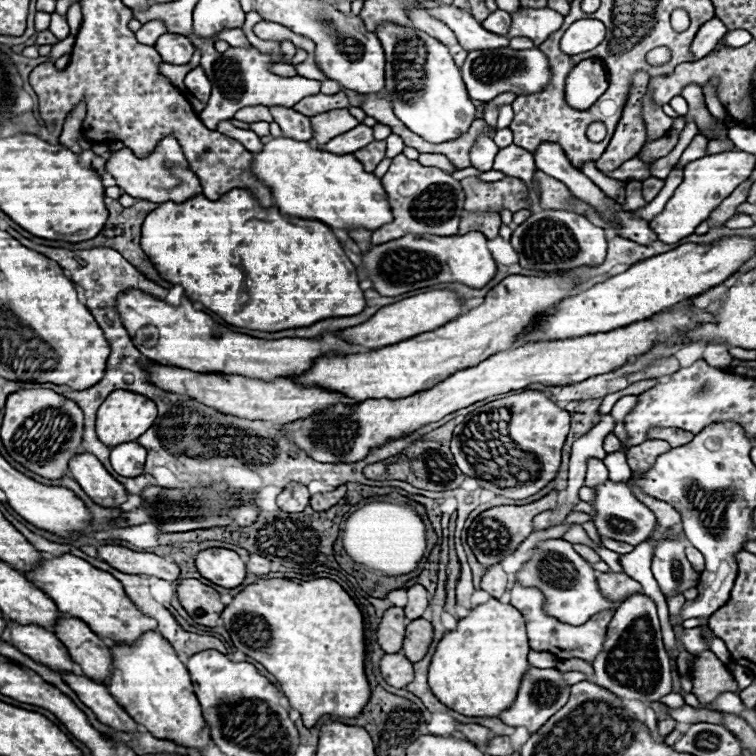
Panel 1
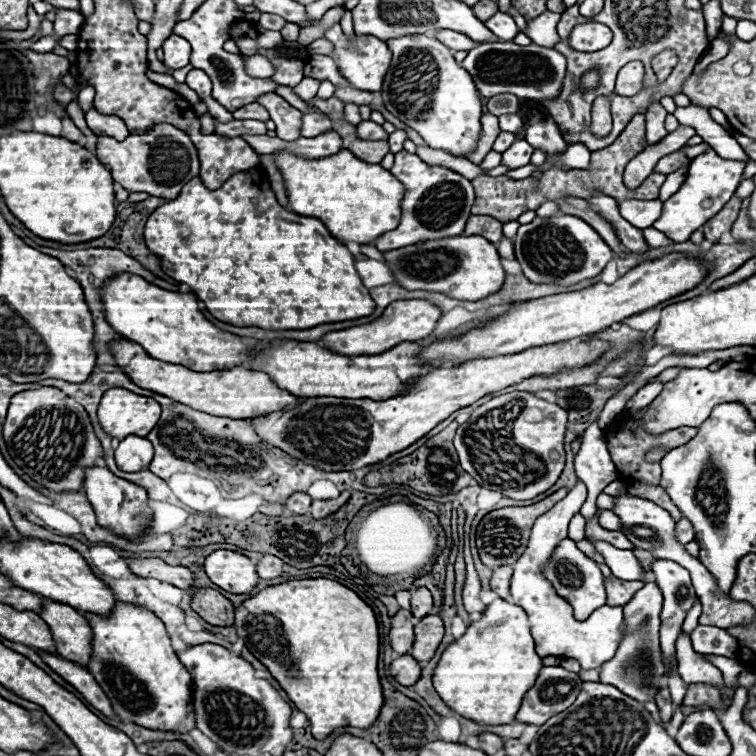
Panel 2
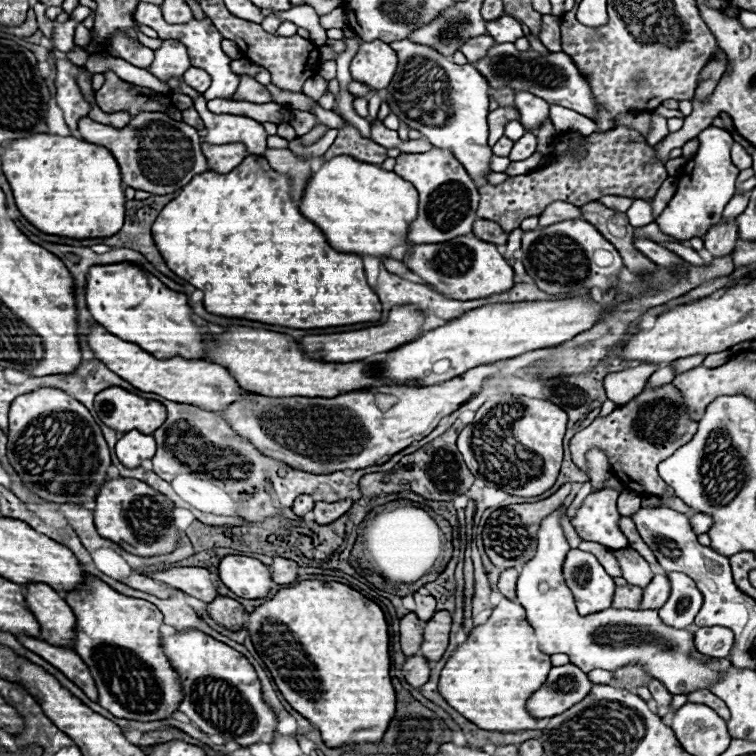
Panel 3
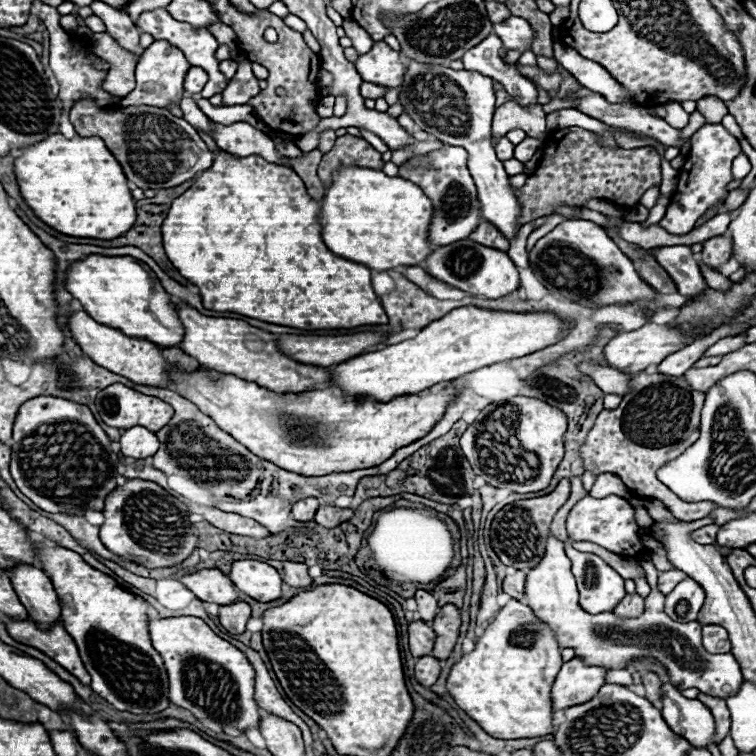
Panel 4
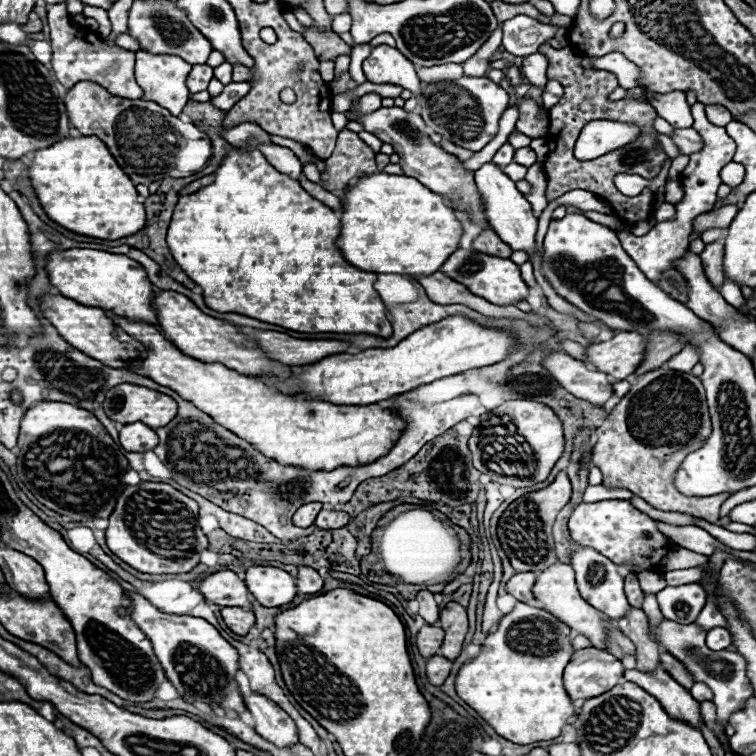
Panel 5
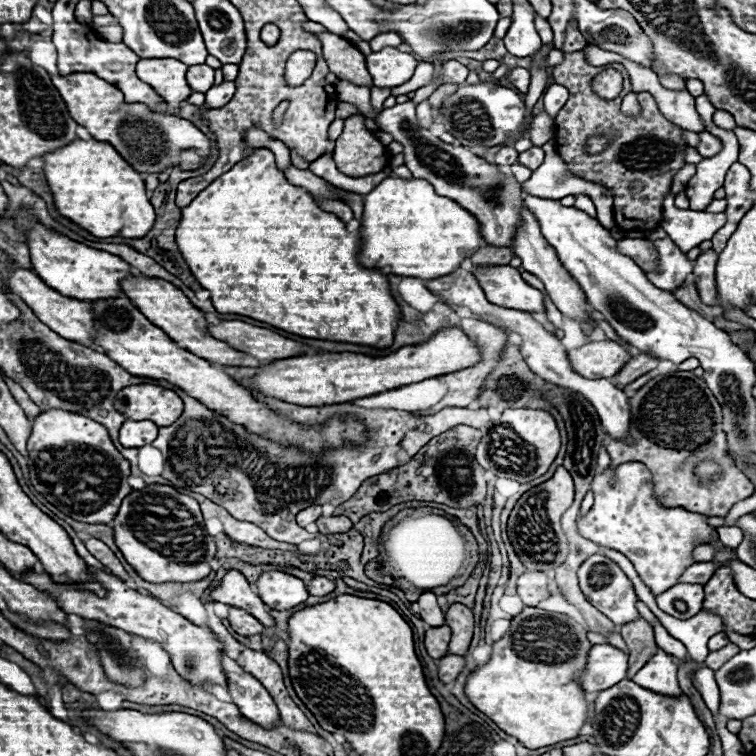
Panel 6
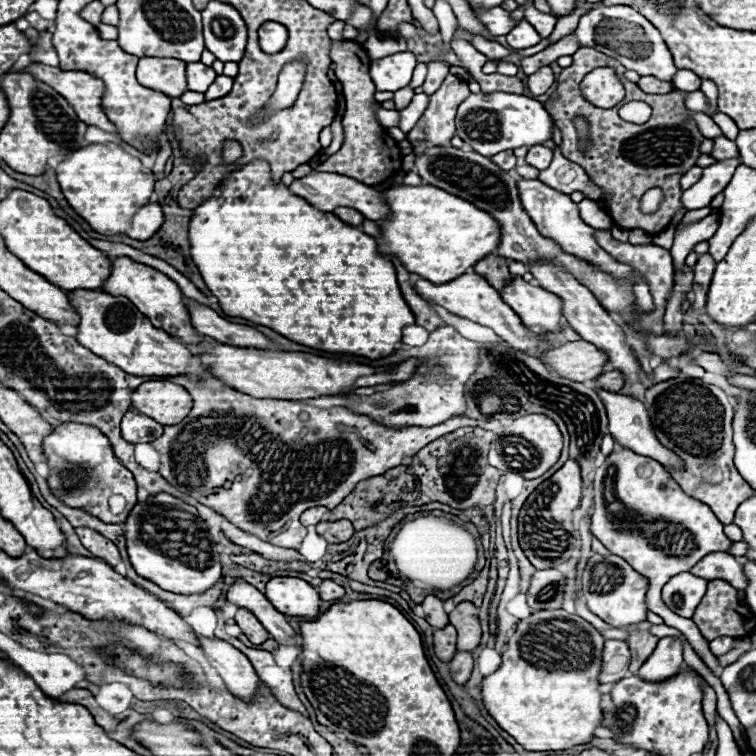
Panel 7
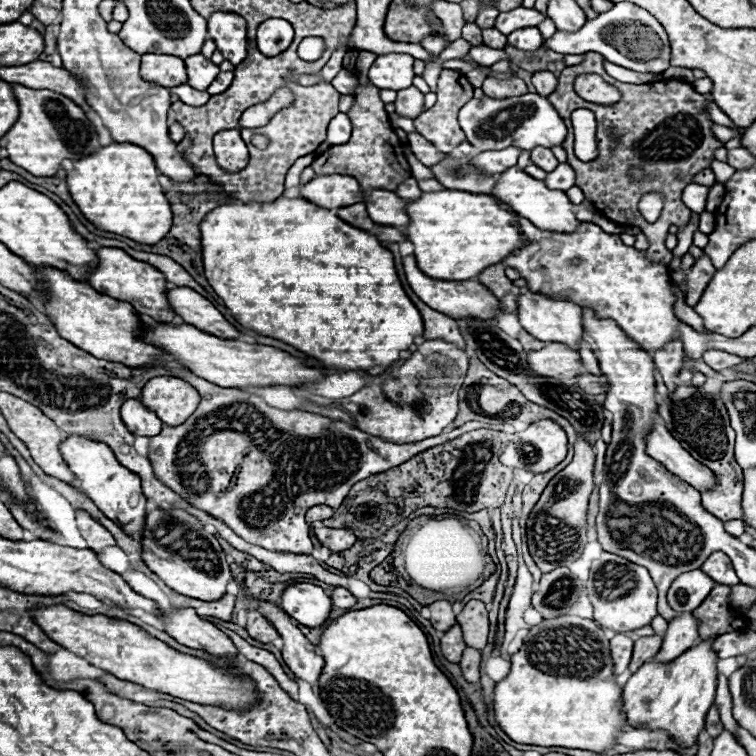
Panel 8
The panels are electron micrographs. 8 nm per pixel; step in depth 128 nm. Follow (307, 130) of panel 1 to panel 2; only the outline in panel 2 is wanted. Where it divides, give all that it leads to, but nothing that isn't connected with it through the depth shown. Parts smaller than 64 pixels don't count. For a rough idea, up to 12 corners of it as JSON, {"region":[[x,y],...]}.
{"region":[[278,94],[260,96],[278,138],[298,140],[302,112]]}

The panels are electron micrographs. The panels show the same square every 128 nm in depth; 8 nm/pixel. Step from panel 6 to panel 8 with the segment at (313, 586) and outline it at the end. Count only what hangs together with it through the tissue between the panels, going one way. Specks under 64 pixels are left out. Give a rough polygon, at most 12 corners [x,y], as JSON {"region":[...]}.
{"region":[[334,586],[330,598],[336,608],[352,608],[356,598]]}

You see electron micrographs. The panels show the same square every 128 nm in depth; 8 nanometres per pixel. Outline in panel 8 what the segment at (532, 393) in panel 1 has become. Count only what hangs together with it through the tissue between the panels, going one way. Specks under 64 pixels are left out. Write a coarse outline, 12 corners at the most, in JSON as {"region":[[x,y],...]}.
{"region":[[554,420],[526,428],[518,460],[542,474],[564,460],[566,432]]}

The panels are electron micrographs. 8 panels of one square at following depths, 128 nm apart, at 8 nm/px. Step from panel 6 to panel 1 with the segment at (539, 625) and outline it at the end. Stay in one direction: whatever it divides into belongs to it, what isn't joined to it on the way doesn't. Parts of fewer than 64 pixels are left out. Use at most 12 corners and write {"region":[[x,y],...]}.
{"region":[[496,598],[436,644],[430,690],[494,716],[530,666],[526,624]]}

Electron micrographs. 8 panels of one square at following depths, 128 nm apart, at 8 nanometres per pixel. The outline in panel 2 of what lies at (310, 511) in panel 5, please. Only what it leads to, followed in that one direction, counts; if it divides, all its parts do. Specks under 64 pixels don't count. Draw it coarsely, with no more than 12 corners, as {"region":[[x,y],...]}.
{"region":[[294,492],[284,502],[290,512],[306,514],[312,498],[306,492]]}

